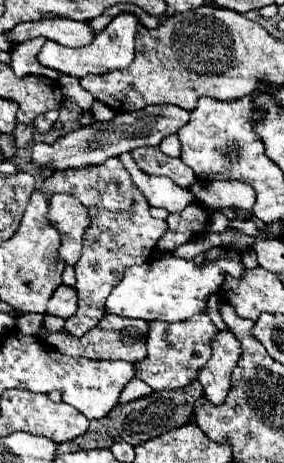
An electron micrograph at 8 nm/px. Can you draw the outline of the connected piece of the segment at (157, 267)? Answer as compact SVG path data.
M221 244L227 252L227 258L205 260L197 266L193 260L183 260L177 256L159 256L151 258L147 264L131 266L125 270L123 280L111 290L107 298L107 314L117 314L125 318L141 320L163 320L163 322L181 322L195 314L207 312L207 300L211 294L217 294L225 274L243 278L245 266L241 264L243 248L233 244Z

